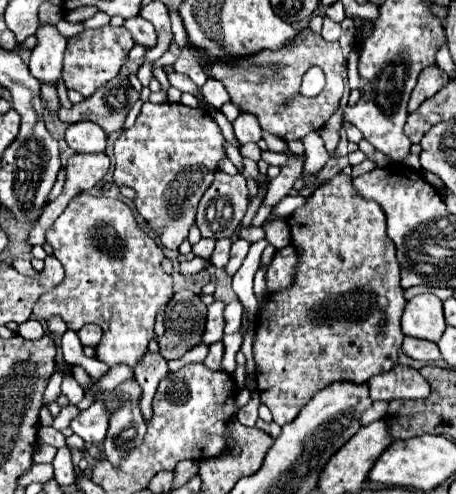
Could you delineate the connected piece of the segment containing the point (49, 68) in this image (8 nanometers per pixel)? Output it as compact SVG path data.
M39 26L37 46L33 48L29 70L41 84L51 84L57 88L63 68L63 52L67 40L57 32L55 26Z

